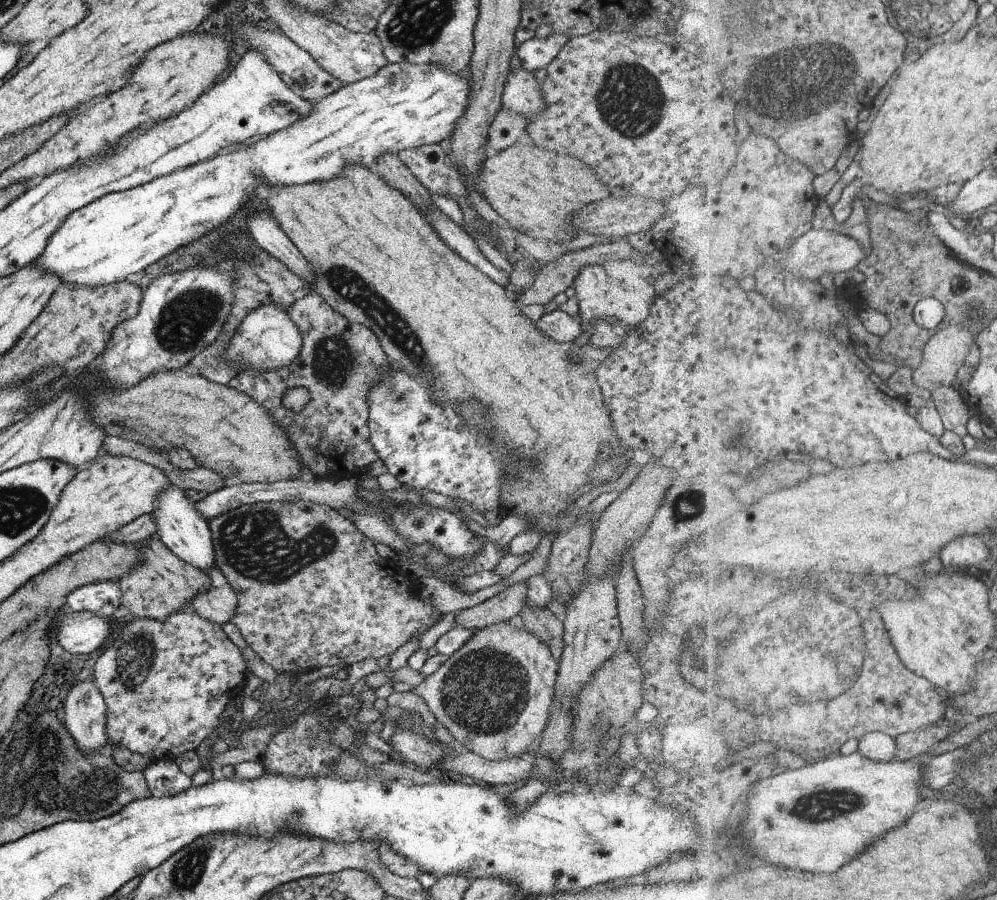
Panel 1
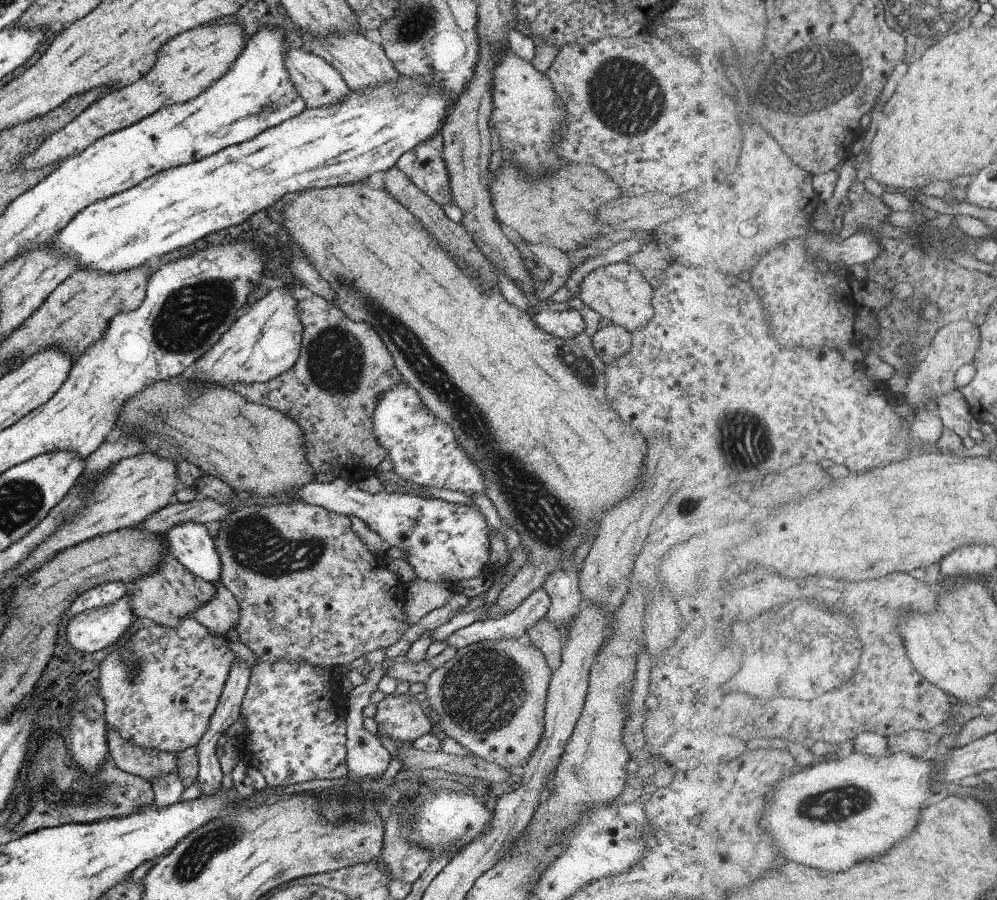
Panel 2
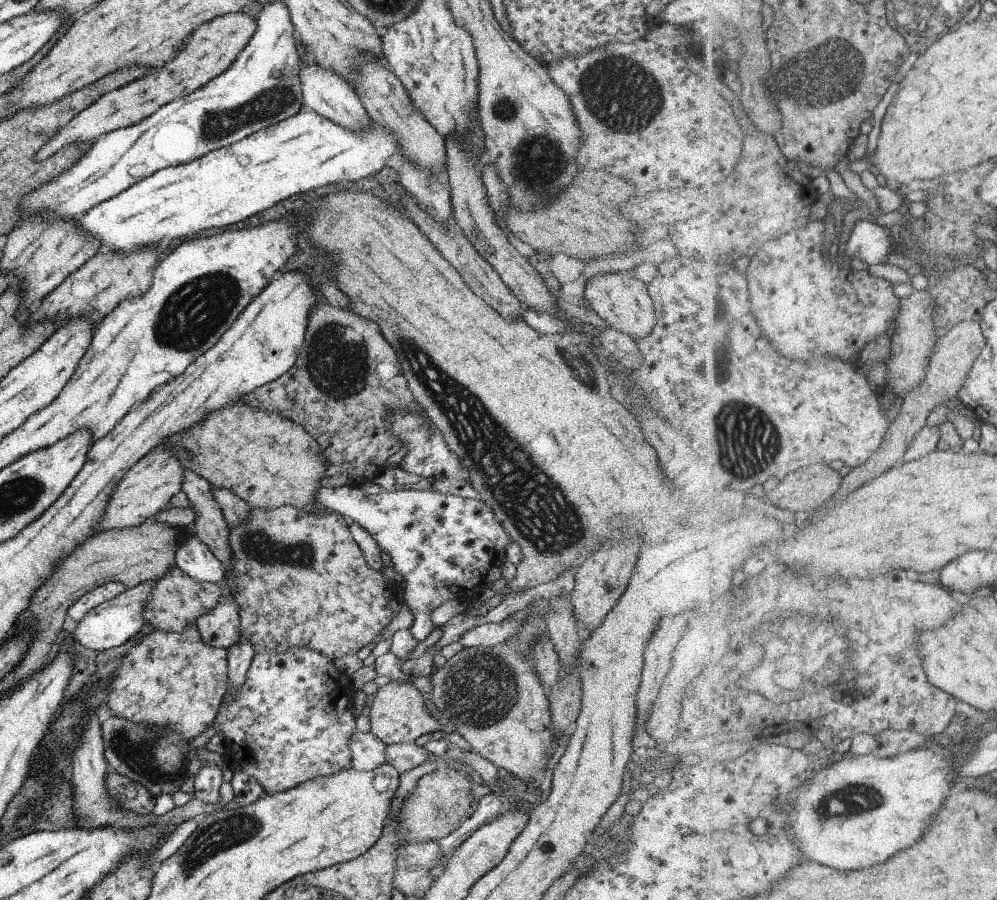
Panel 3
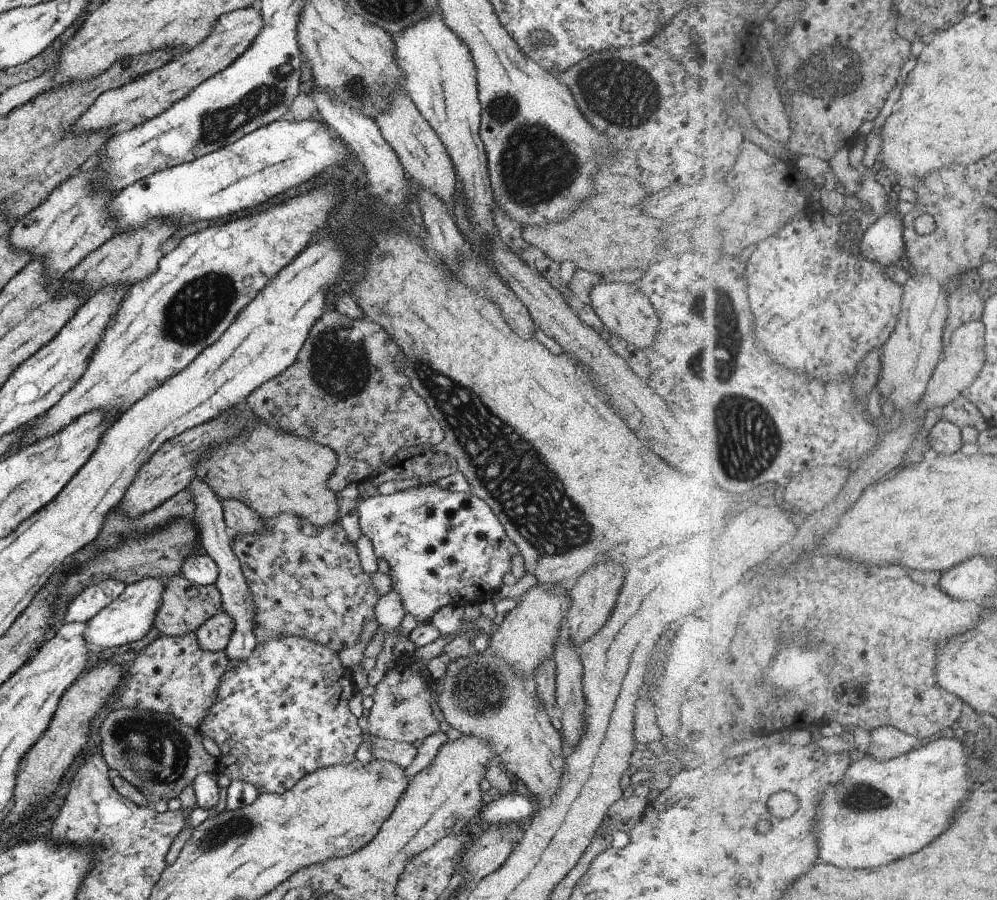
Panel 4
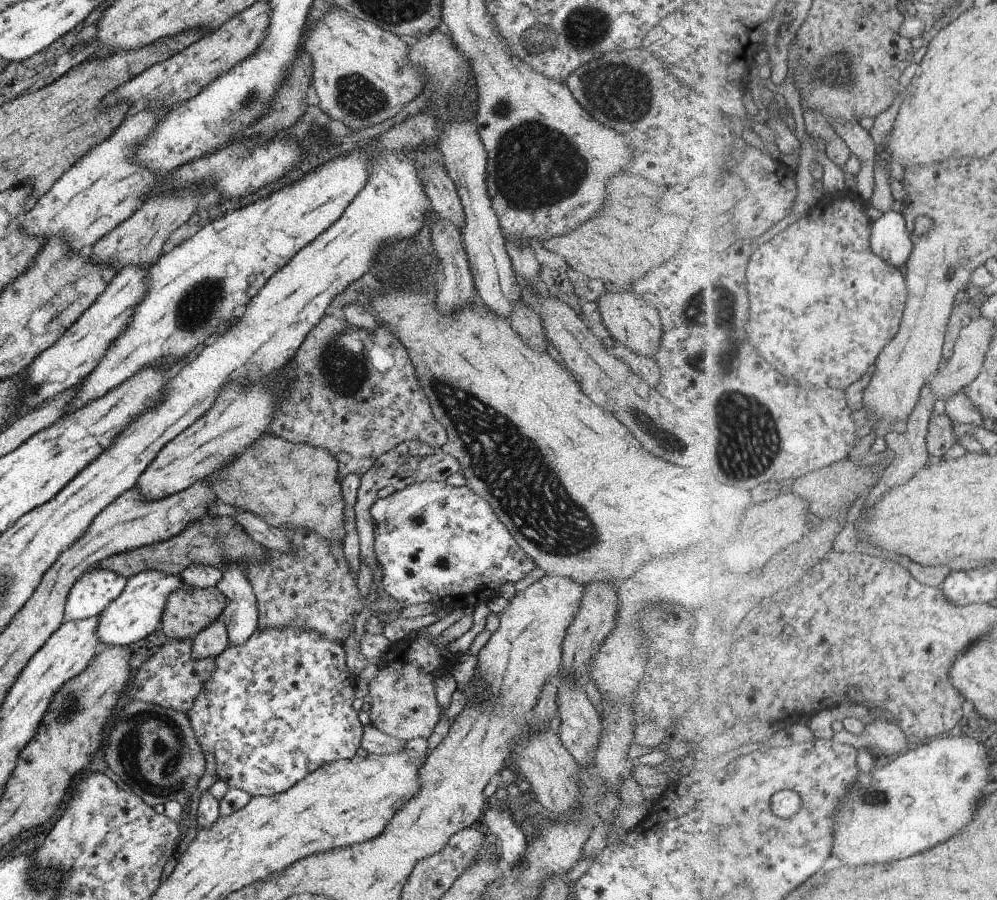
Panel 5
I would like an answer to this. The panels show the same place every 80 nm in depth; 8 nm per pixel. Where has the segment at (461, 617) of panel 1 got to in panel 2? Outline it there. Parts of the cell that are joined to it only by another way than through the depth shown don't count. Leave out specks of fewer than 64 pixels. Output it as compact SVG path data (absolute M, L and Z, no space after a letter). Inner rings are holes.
M366 180L295 194L292 201L285 203L283 224L293 242L303 251L305 259L319 276L328 282L334 292L331 304L341 310L349 320L369 323L373 330L376 330L385 348L393 357L395 368L403 382L418 393L419 400L437 420L450 426L457 446L460 446L472 459L473 464L478 466L483 477L485 496L492 502L503 524L513 529L513 532L518 534L521 544L528 549L525 563L513 574L510 581L506 582L506 586L498 594L495 606L489 610L490 618L495 618L495 614L500 610L506 613L512 611L528 594L541 588L546 574L549 575L554 568L557 568L557 558L563 558L567 556L567 552L571 552L572 543L581 544L585 539L594 537L597 516L609 512L617 502L625 500L625 496L631 496L641 486L637 476L641 474L647 447L646 444L633 444L633 440L625 440L625 424L621 424L619 416L617 420L609 420L609 412L614 408L606 399L603 366L599 362L599 356L595 356L593 352L590 336L580 332L573 338L564 339L551 336L537 328L526 313L507 303L497 288L485 287L476 277L471 277L462 271L402 204L383 189L377 190L365 186Z

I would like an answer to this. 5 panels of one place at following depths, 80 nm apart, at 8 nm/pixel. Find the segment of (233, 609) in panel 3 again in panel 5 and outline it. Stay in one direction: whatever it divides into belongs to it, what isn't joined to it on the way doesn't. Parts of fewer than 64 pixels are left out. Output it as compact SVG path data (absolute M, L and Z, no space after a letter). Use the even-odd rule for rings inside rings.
M219 619L200 630L191 641L190 654L193 660L214 658L229 644L225 625Z

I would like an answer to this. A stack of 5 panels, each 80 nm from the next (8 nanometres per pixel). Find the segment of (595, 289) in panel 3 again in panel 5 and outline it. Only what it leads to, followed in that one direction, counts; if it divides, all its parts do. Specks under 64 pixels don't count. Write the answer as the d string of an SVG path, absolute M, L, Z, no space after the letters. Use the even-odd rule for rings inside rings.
M605 292L603 296L598 298L598 307L602 324L609 332L610 338L613 341L617 340L619 344L623 344L623 346L626 346L637 355L649 358L653 356L653 352L660 345L662 333L660 316L657 310L633 292L619 294Z

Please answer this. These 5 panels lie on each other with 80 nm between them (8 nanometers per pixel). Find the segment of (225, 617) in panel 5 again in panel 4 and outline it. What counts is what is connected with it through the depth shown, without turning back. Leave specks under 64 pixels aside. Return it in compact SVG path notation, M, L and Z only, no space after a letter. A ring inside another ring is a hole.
M193 478L185 489L192 492L192 501L195 505L192 518L198 528L200 548L203 550L203 554L213 559L218 568L218 577L214 585L221 597L221 612L229 615L234 622L223 651L229 659L244 659L249 656L251 649L256 644L253 632L254 604L245 577L241 572L240 562L231 548L231 534L224 523L222 504L219 498L211 492L211 489L197 478Z

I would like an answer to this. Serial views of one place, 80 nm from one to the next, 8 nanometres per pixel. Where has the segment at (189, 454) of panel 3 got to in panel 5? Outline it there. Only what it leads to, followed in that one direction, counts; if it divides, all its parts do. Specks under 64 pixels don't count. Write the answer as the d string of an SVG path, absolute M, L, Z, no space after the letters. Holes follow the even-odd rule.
M265 432L244 453L212 474L210 489L219 502L250 512L287 534L311 531L329 543L337 543L345 534L337 471L337 461L325 449L290 443Z

